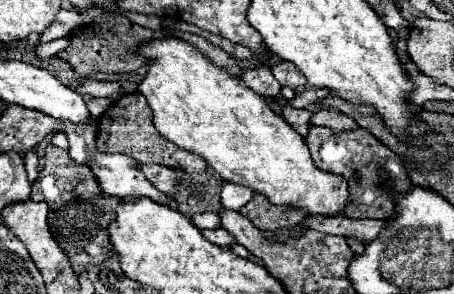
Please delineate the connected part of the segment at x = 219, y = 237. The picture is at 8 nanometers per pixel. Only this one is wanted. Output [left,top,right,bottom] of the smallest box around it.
[204,229,236,247]

